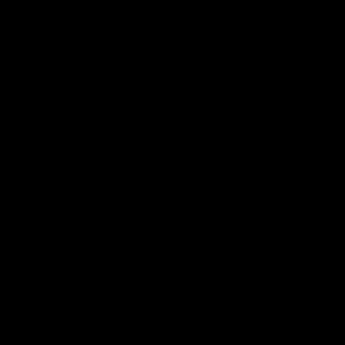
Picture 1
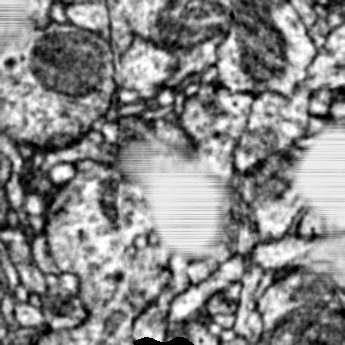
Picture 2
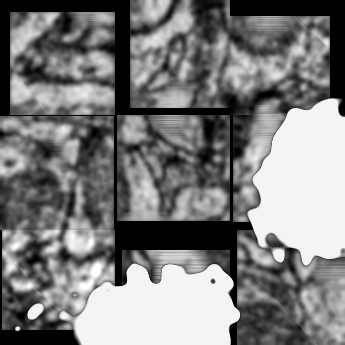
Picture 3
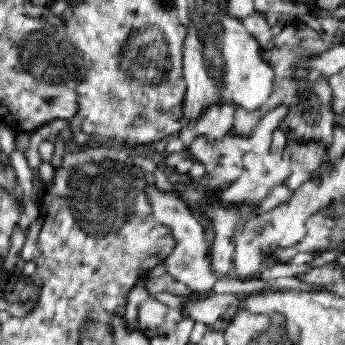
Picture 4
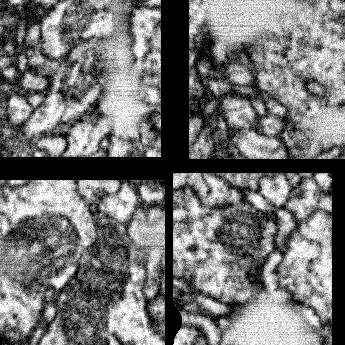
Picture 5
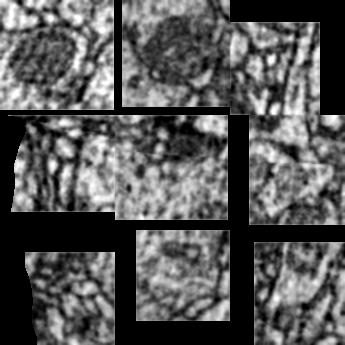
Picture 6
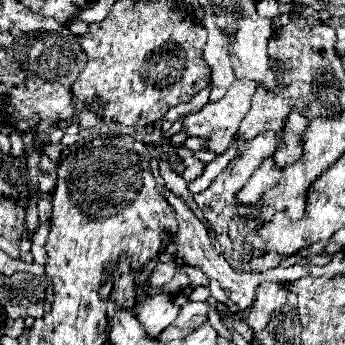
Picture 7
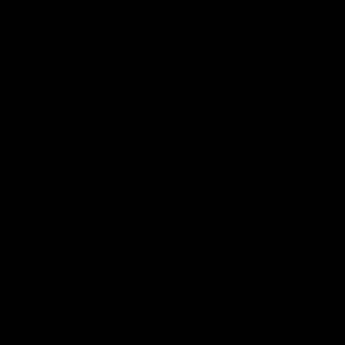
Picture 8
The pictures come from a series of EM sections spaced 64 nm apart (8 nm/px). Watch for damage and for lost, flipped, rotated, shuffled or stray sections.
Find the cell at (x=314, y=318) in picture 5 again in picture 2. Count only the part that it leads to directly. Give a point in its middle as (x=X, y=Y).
(x=113, y=131)

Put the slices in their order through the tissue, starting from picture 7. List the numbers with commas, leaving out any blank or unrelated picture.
7, 4, 3, 2, 6, 5

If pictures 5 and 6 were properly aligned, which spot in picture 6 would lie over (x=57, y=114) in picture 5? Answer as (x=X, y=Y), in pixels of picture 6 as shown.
(x=284, y=305)

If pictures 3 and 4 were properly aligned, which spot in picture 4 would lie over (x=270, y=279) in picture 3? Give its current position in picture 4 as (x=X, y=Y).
(x=45, y=12)

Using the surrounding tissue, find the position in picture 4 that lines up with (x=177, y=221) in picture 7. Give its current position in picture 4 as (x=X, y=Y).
(x=172, y=240)

